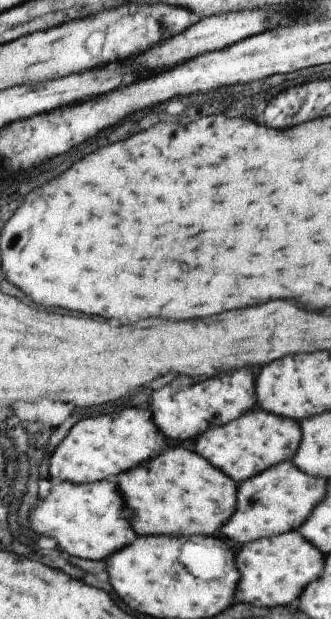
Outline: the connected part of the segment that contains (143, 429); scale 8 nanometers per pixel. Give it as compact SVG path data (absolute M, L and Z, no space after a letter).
M125 408L115 414L95 416L75 423L53 452L49 472L53 480L61 479L73 484L114 481L121 473L149 462L165 448L166 436L154 423L152 412L147 408Z

